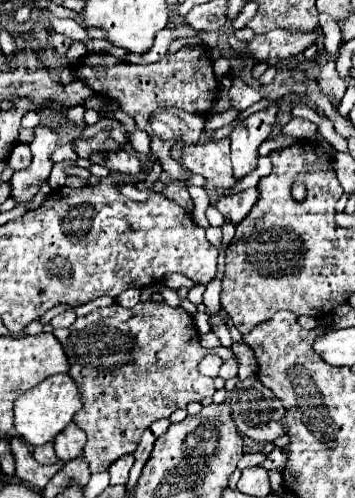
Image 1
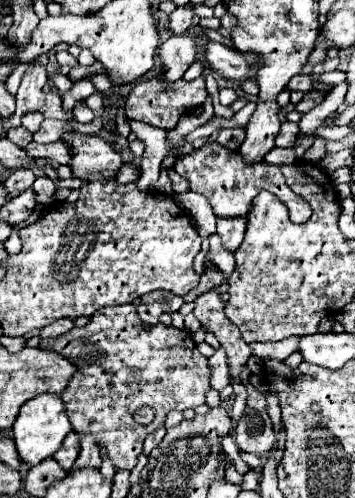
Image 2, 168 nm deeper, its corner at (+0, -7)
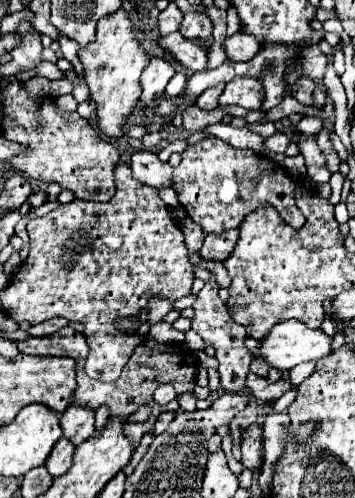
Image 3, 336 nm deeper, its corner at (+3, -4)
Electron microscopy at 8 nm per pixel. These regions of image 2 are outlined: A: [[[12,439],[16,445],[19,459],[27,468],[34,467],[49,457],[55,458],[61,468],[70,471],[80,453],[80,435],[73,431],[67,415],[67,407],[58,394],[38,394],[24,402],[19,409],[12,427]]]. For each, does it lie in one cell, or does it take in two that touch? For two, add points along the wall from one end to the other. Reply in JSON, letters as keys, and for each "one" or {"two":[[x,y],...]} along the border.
{"A":{"two":[[72,431],[62,440],[52,457]]}}

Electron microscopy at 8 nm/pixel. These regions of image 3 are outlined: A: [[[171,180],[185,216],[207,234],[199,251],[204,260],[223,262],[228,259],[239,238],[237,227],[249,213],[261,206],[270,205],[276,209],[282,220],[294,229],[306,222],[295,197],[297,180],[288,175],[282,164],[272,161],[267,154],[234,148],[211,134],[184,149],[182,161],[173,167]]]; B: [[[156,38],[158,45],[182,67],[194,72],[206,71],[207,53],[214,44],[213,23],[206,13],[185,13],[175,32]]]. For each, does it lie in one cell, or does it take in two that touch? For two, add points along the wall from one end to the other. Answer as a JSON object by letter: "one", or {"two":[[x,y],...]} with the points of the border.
{"A":{"two":[[236,229],[230,228],[217,234],[207,234]]},"B":{"two":[[177,29],[185,38],[196,40],[207,52]]}}

